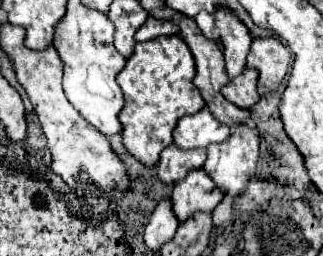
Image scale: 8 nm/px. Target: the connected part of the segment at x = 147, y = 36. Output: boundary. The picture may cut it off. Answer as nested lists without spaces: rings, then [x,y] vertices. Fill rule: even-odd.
[[[149,16],[145,20],[145,24],[137,30],[135,40],[145,42],[145,40],[153,40],[157,36],[169,36],[169,34],[179,34],[179,28],[173,22],[165,22],[165,20],[157,20],[157,18]]]

